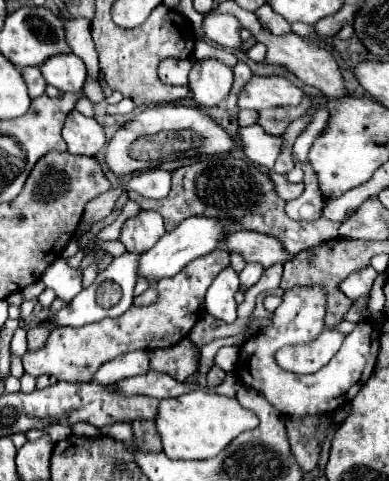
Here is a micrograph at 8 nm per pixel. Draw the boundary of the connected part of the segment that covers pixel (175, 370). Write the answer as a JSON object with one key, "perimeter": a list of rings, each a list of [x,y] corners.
{"perimeter":[[[182,339],[178,345],[150,351],[150,367],[170,373],[178,381],[186,381],[196,371],[196,355],[190,339]]]}

